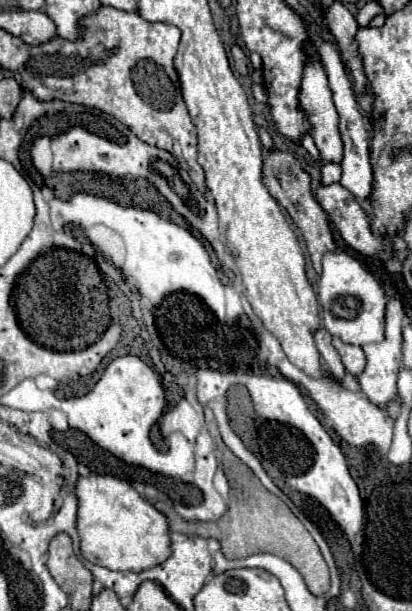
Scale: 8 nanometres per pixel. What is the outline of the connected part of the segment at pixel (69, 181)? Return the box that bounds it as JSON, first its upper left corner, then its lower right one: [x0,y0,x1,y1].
[45,171,189,229]

